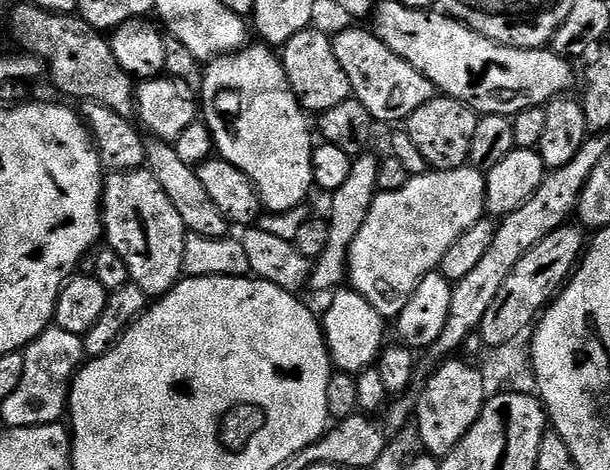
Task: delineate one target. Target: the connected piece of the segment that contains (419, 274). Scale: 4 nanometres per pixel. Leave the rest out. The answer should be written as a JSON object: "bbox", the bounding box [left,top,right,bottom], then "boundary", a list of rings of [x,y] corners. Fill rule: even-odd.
{"bbox":[349,165,487,320],"boundary":[[[468,165],[452,171],[428,170],[425,175],[408,178],[401,189],[379,191],[372,201],[361,231],[352,243],[349,283],[353,290],[365,297],[365,301],[369,301],[369,305],[373,305],[373,309],[384,320],[398,320],[405,305],[409,305],[409,297],[413,297],[417,285],[428,273],[438,268],[449,245],[453,245],[453,241],[457,241],[457,237],[461,237],[465,229],[477,225],[477,221],[484,218],[487,210],[486,185],[484,172]]]}

